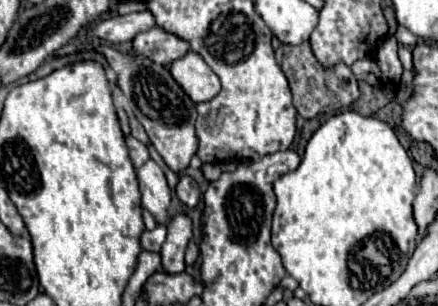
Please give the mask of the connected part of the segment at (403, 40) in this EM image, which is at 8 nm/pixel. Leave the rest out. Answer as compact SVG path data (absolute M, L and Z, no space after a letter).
M398 26L398 30L396 30L396 40L398 40L398 44L400 46L408 46L408 48L414 48L416 46L416 42L418 42L418 38L410 32L410 30L406 30L404 26Z

